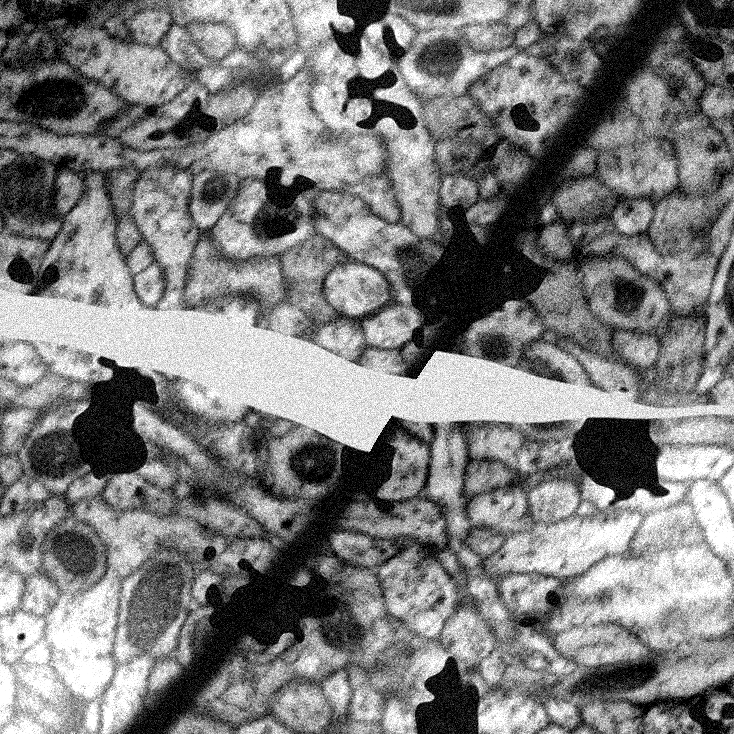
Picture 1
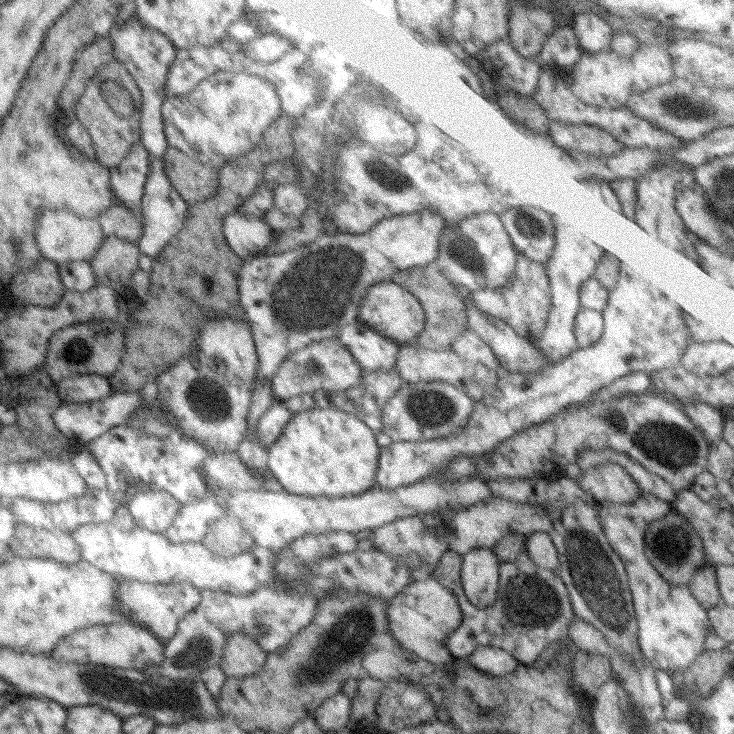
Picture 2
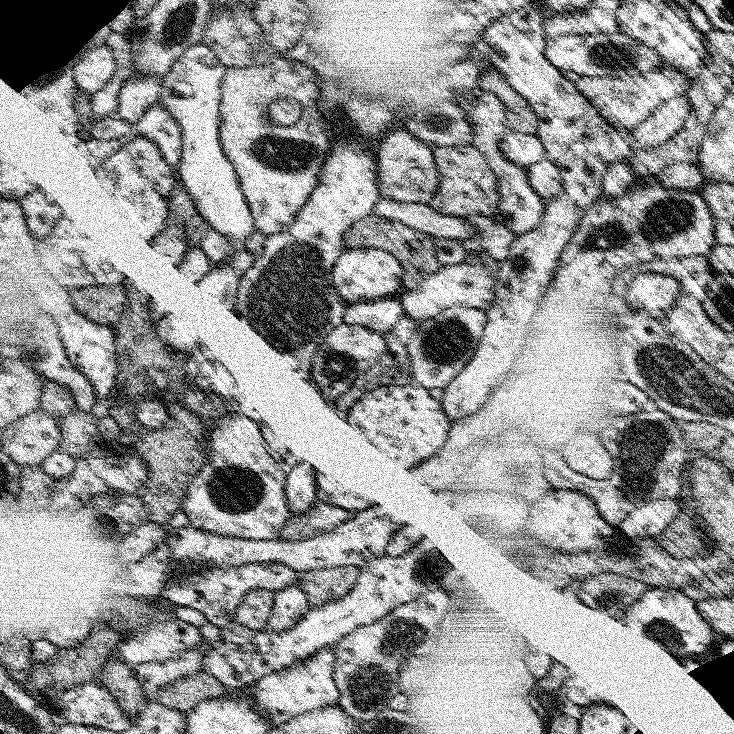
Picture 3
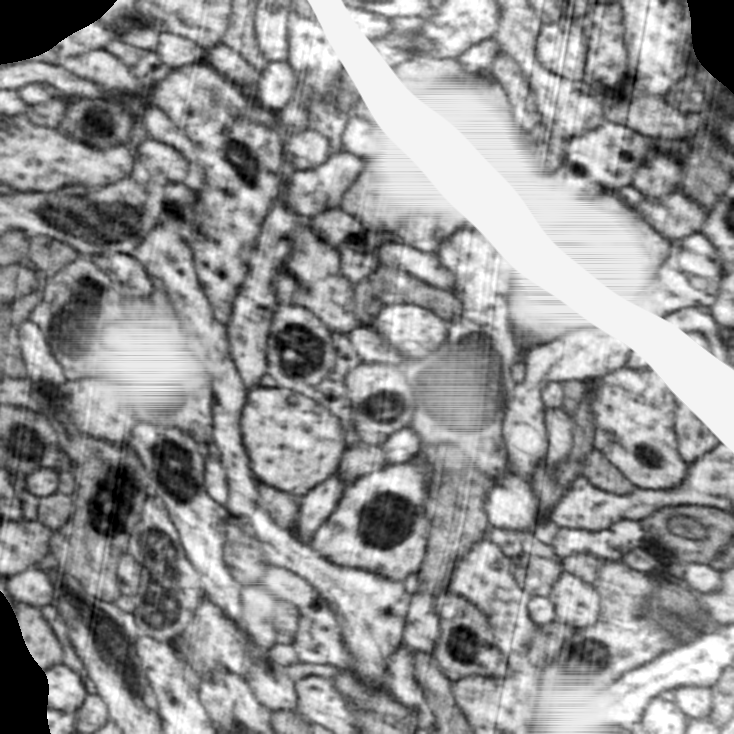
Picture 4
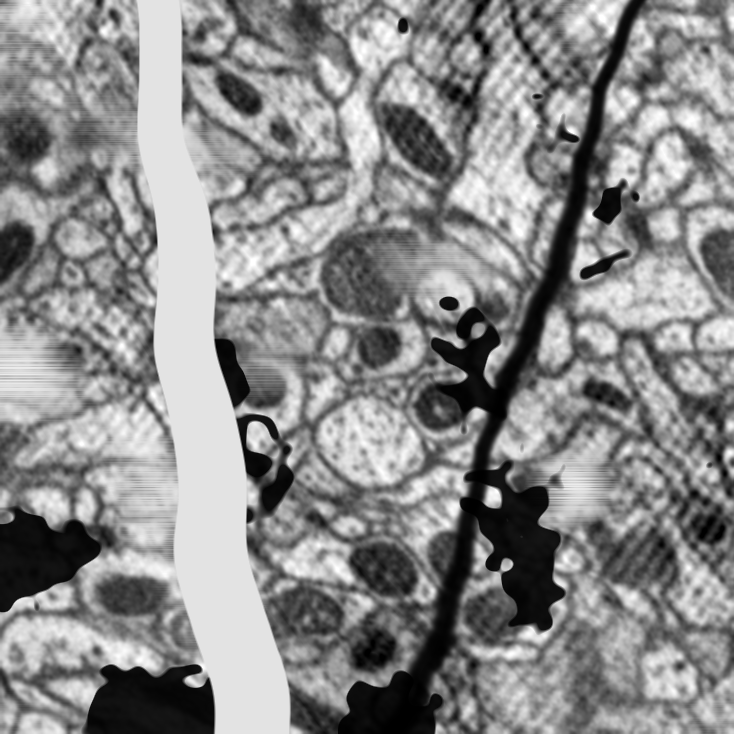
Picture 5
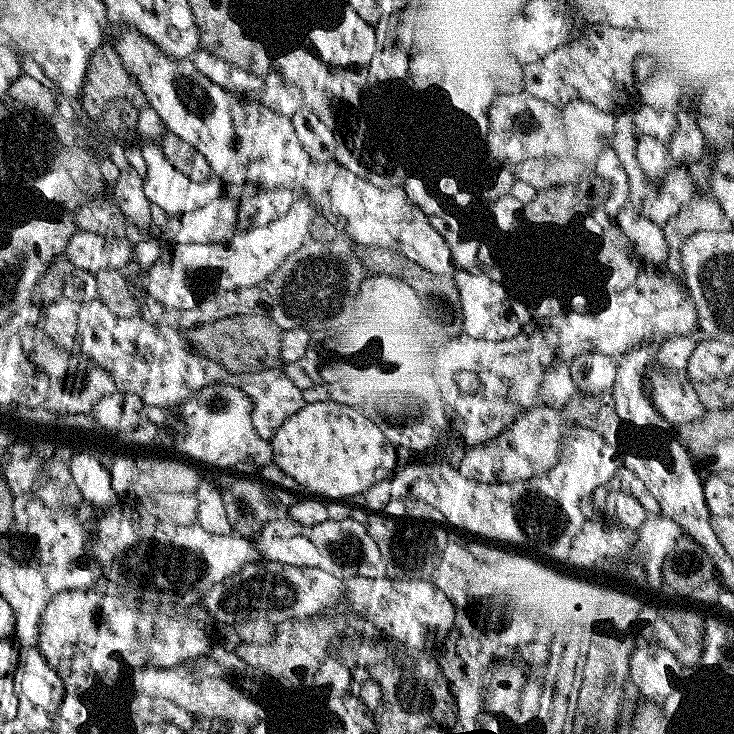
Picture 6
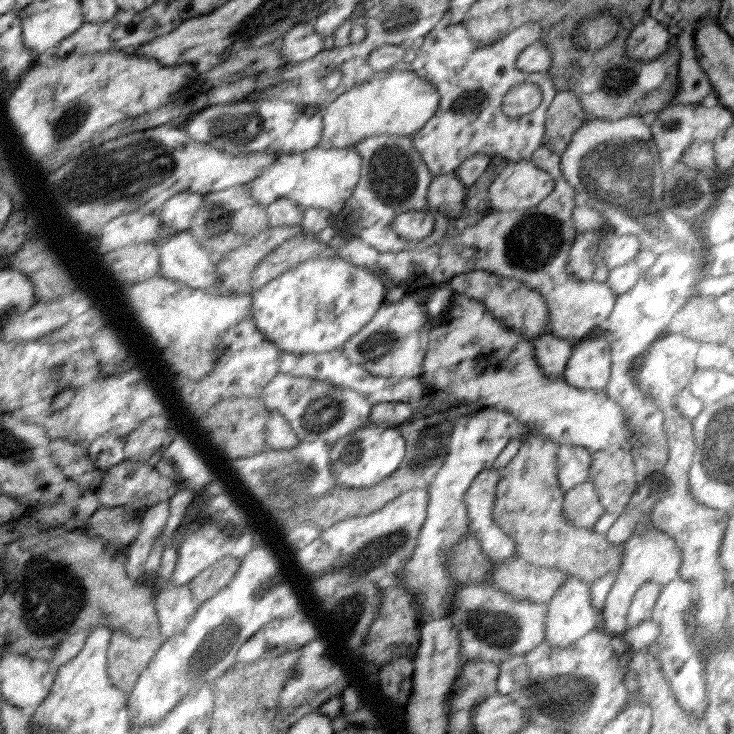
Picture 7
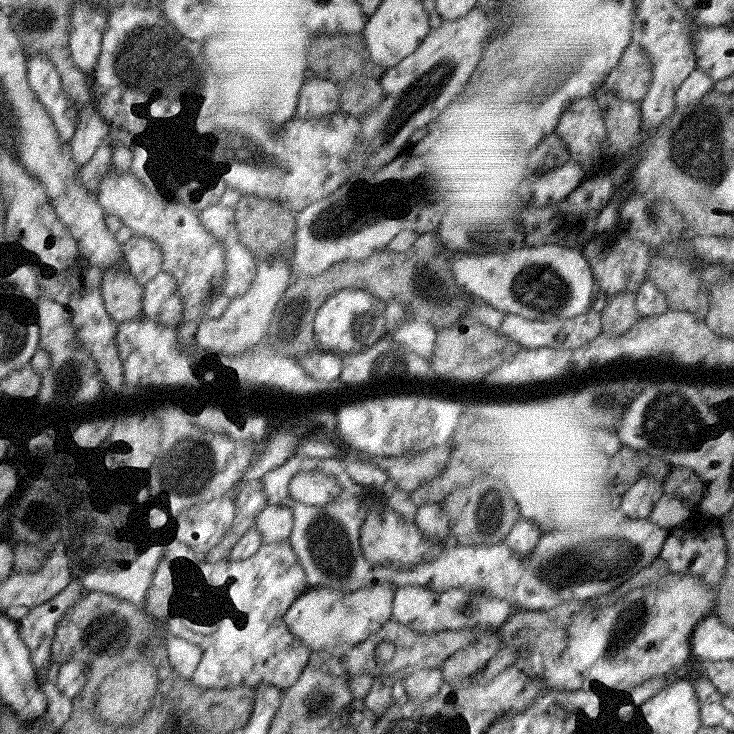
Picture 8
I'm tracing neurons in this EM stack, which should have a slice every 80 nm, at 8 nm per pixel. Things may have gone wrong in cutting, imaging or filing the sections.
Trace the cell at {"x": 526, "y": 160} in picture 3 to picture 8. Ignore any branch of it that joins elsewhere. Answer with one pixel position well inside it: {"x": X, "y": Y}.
{"x": 162, "y": 302}

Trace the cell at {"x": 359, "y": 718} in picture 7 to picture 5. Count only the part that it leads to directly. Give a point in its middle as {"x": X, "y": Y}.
{"x": 231, "y": 260}

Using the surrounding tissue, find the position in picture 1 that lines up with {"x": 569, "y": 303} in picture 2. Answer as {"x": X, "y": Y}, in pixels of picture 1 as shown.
{"x": 168, "y": 266}

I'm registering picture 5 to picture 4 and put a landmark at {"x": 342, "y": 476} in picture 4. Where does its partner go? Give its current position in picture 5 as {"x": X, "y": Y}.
{"x": 318, "y": 409}

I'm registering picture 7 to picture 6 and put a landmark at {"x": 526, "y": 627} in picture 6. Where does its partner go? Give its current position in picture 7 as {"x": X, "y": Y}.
{"x": 511, "y": 90}

